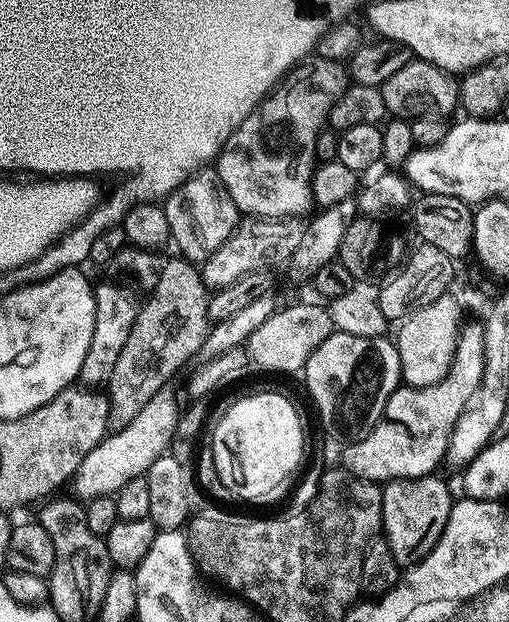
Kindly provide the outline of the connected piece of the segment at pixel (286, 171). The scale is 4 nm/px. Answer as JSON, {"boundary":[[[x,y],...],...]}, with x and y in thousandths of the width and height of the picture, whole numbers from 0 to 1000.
{"boundary":[[[591,101],[507,167],[499,180],[477,195],[472,206],[454,214],[450,227],[426,248],[422,259],[426,285],[438,293],[438,299],[446,299],[446,309],[454,312],[462,331],[483,349],[550,354],[554,350],[591,350],[597,349],[597,341],[613,342],[617,339],[613,286],[619,260],[587,260],[580,254],[540,254],[540,248],[528,248],[517,238],[517,228],[532,215],[544,215],[544,206],[552,203],[556,193],[580,193],[583,199],[595,199],[607,206],[615,206],[615,199],[623,199],[623,193],[607,193],[607,109],[595,108]]]}

